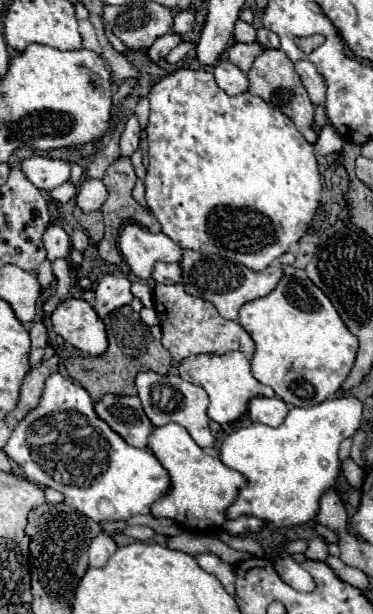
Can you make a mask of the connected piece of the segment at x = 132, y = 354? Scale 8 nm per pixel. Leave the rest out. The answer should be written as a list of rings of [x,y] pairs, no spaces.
[[[122,306],[114,312],[110,312],[104,318],[104,326],[108,332],[108,350],[104,354],[100,354],[100,356],[70,356],[64,360],[68,374],[78,384],[82,384],[94,400],[100,400],[104,394],[134,396],[136,388],[132,386],[132,380],[142,370],[154,370],[158,374],[168,372],[168,368],[172,364],[170,352],[158,340],[154,340],[154,336],[150,334],[150,328],[142,322],[140,314],[132,310],[132,306]]]

